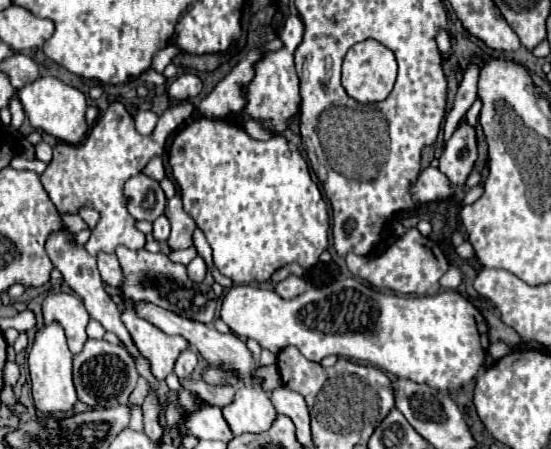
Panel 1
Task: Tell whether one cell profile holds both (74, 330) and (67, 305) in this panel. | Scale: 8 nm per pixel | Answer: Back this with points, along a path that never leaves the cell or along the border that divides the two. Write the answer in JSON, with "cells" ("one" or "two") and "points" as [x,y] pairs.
{"cells":"one","points":[[70,318]]}

